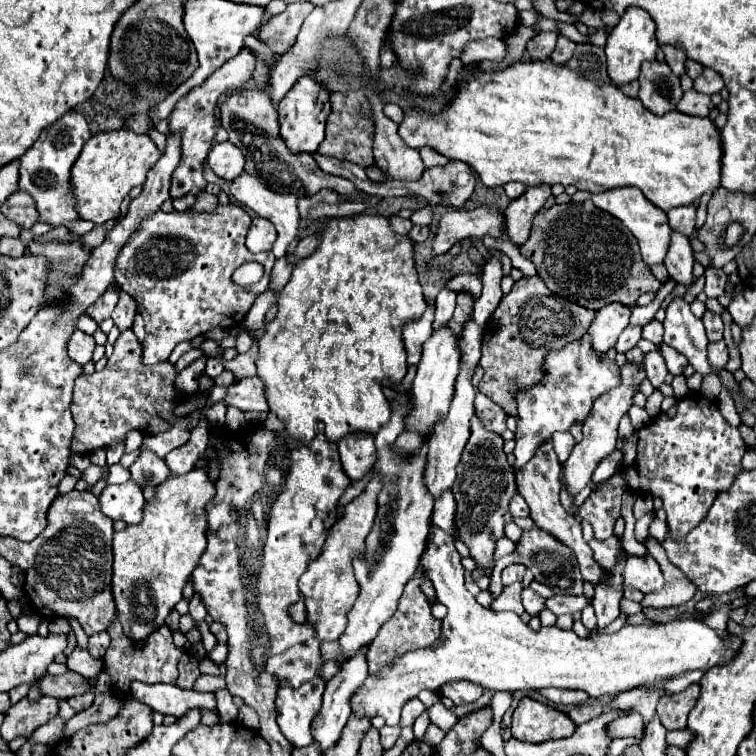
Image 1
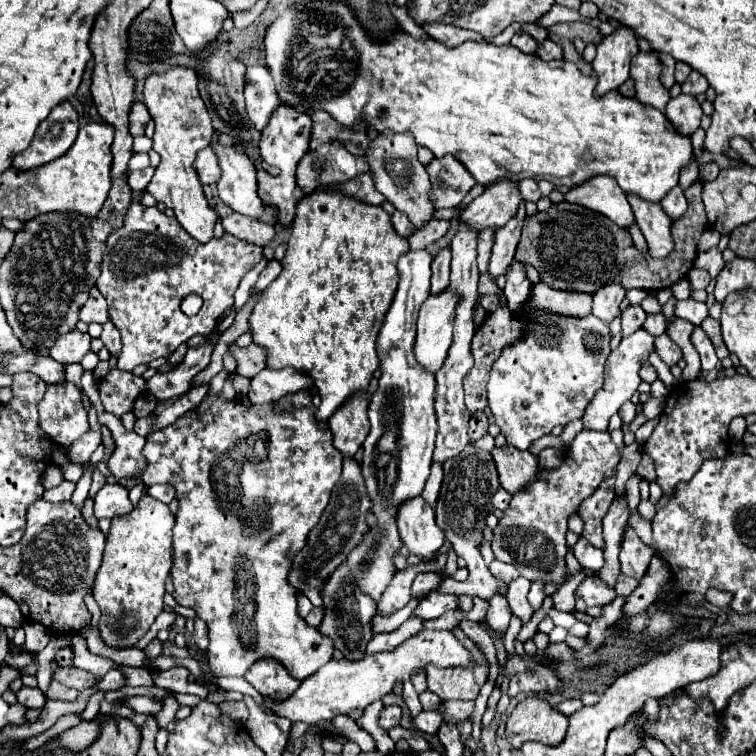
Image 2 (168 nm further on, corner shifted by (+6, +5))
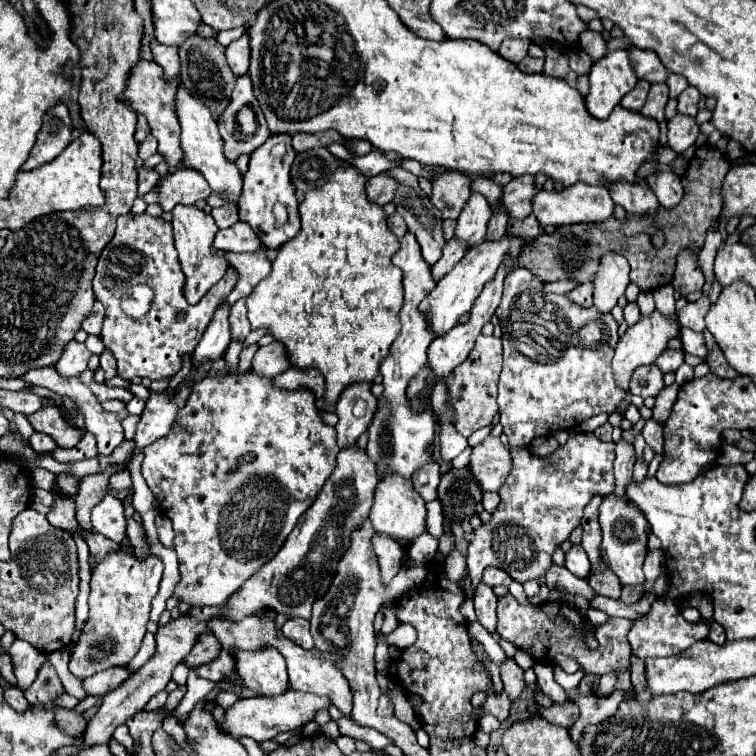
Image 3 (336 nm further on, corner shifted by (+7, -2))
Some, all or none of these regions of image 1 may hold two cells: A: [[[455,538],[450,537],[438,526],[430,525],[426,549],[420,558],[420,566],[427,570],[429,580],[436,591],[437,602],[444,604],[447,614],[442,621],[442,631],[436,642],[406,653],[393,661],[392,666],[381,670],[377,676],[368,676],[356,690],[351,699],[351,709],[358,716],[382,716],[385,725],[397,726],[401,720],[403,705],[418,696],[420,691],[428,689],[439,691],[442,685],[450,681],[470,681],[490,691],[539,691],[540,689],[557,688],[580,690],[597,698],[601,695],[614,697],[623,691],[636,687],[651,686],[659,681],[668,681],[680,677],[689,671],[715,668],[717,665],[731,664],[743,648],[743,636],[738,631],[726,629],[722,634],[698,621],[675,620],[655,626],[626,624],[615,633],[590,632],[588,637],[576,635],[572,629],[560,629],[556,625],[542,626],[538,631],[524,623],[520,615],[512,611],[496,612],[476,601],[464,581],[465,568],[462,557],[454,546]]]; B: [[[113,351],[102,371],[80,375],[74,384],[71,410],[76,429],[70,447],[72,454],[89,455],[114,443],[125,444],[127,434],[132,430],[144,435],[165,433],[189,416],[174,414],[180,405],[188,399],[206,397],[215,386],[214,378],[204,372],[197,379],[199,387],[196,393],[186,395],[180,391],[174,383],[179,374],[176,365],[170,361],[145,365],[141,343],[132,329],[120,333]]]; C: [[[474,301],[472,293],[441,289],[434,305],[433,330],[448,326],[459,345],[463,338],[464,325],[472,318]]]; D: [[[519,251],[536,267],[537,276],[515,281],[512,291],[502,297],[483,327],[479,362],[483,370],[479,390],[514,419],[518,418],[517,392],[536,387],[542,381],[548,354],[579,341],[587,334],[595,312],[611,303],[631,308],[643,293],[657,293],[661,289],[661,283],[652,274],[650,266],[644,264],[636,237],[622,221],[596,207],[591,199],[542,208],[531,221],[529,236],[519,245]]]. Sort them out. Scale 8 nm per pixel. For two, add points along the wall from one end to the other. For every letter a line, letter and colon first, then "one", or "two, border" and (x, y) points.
A: one
B: one
C: two, border (457, 292), (454, 310), (447, 325)
D: two, border (536, 276), (556, 295), (589, 308), (594, 312)

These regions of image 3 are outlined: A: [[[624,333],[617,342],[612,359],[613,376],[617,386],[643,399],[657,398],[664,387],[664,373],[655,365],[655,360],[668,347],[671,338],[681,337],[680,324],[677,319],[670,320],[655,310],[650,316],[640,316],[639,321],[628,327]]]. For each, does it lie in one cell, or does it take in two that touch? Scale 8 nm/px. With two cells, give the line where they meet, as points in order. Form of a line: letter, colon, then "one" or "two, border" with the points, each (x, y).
A: two, border (654, 363), (644, 363), (632, 373), (629, 380), (629, 390)

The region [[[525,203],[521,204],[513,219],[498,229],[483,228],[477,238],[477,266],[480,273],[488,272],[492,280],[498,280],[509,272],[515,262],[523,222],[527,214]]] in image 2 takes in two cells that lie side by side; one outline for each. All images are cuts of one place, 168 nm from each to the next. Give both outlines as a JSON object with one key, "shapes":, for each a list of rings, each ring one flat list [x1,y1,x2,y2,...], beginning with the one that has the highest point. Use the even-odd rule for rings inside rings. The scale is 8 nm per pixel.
{"shapes":[[[525,203,521,204,513,219,505,226,496,229,495,244,492,247,491,258,487,264,487,272,492,280,498,280,503,274,509,272,510,266,515,262,515,253,520,241,523,222,527,214]],[[483,228,477,238,477,266,480,273,487,272,487,264,491,258,492,247,495,244,494,228]]]}

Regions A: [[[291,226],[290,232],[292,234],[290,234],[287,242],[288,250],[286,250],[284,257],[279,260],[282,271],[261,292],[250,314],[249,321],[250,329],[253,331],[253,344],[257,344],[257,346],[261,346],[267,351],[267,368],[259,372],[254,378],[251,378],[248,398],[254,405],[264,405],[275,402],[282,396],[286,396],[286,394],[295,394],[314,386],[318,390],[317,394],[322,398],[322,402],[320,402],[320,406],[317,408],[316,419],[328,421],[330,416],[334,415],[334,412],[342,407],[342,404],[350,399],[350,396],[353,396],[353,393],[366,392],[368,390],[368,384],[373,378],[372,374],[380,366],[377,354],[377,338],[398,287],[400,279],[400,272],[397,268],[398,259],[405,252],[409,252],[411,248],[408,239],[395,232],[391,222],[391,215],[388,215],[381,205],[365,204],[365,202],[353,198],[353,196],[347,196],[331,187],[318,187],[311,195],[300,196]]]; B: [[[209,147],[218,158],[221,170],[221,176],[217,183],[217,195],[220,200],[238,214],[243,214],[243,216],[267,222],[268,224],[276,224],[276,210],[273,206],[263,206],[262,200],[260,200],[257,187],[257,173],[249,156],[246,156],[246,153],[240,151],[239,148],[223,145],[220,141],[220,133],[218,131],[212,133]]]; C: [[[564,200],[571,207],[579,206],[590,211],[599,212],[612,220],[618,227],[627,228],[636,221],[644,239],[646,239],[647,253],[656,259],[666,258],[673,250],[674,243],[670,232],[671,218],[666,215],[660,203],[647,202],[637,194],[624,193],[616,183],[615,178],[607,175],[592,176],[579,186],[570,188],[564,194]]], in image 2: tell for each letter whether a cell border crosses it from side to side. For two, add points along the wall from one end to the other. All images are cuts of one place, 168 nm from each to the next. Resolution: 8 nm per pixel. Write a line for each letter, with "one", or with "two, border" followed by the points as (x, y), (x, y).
A: two, border (267, 368), (294, 367), (308, 375), (312, 379), (313, 385)
B: one
C: two, border (626, 193), (625, 195), (635, 220)

